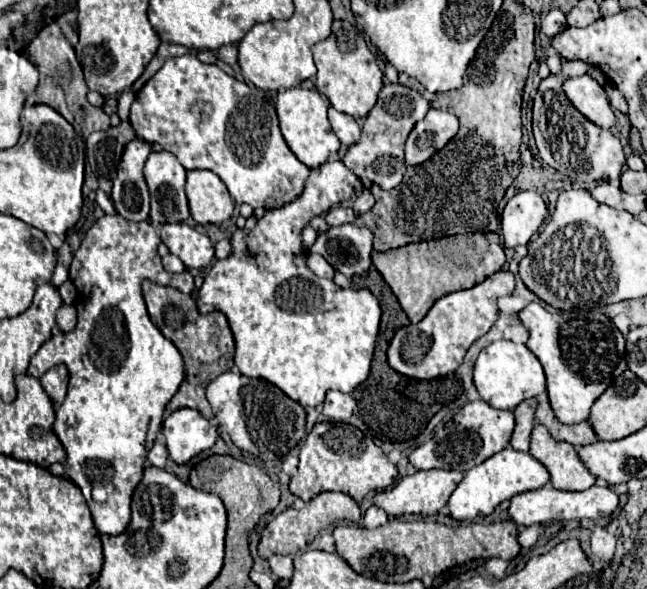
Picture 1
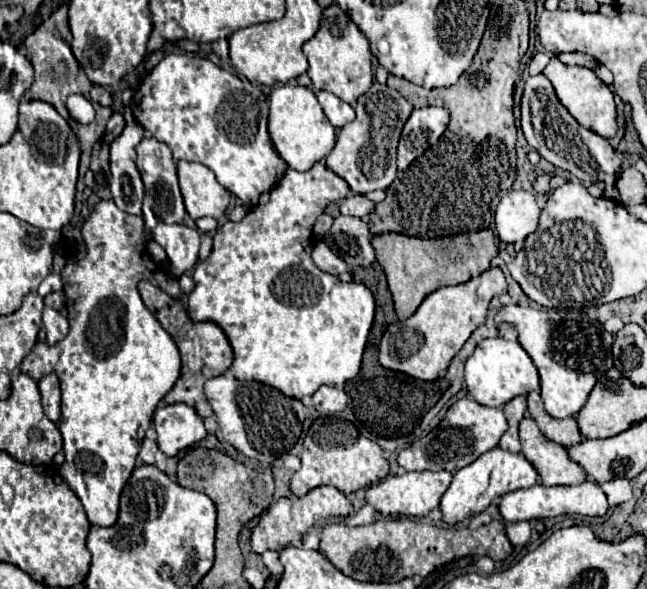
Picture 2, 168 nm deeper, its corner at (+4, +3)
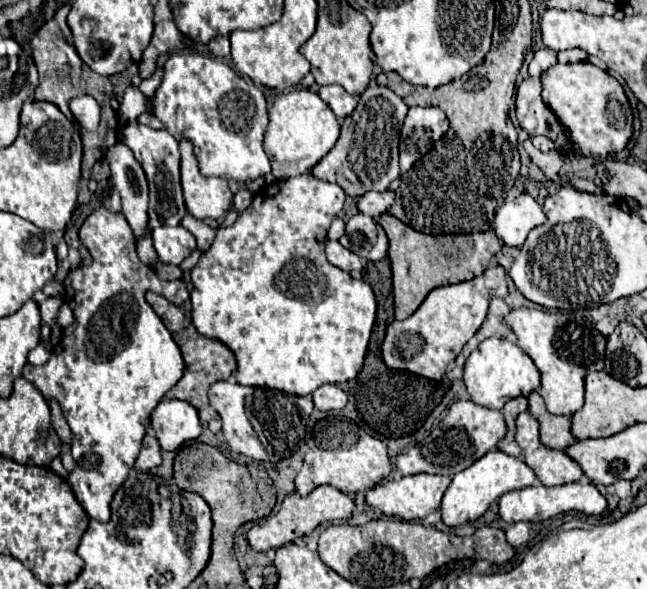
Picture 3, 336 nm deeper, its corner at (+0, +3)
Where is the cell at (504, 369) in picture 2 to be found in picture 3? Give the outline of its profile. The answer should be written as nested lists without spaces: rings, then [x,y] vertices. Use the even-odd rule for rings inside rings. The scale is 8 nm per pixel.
[[[484,339],[476,351],[466,359],[464,365],[464,385],[470,393],[470,399],[488,409],[502,409],[506,401],[514,397],[528,397],[540,387],[540,371],[534,361],[514,343],[506,339]]]

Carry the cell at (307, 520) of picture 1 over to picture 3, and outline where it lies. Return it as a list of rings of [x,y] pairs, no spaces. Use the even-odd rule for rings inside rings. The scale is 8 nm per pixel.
[[[320,485],[316,487],[310,495],[302,497],[298,493],[290,493],[282,505],[280,505],[280,511],[278,513],[272,513],[268,517],[264,517],[262,521],[258,521],[250,531],[248,531],[248,543],[252,545],[254,551],[268,551],[268,549],[278,549],[282,547],[284,543],[290,543],[298,537],[304,537],[308,535],[310,531],[314,531],[320,523],[324,521],[336,521],[336,519],[348,519],[352,513],[354,513],[356,505],[354,501],[338,491],[336,487],[330,487],[330,485]]]

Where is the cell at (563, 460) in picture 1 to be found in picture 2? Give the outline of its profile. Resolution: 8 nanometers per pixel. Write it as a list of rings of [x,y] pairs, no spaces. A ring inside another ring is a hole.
[[[532,417],[520,421],[520,443],[522,455],[538,471],[542,485],[578,485],[586,481],[584,469],[568,457],[562,445],[548,441]]]

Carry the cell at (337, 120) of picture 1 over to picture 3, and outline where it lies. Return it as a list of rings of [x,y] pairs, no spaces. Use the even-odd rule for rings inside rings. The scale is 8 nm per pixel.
[[[326,85],[326,87],[320,87],[318,95],[322,97],[322,101],[328,103],[328,107],[334,111],[334,115],[338,119],[344,119],[348,115],[352,115],[352,111],[356,109],[356,99],[346,93],[340,85]]]

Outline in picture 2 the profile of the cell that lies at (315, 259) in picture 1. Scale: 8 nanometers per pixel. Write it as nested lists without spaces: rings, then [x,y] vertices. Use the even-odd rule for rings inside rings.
[[[320,243],[314,247],[314,253],[312,253],[312,259],[316,263],[318,269],[330,273],[330,275],[340,275],[344,271],[348,271],[348,265],[344,263],[344,259],[340,259],[338,255],[334,255],[326,243]]]

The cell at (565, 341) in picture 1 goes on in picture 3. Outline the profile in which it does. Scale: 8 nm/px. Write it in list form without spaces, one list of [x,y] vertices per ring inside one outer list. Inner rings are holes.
[[[512,309],[504,323],[516,333],[518,345],[532,357],[542,375],[542,397],[546,409],[554,415],[572,417],[584,405],[584,375],[588,371],[604,371],[606,337],[594,327],[590,317],[574,317],[572,313],[550,313],[540,309]]]

